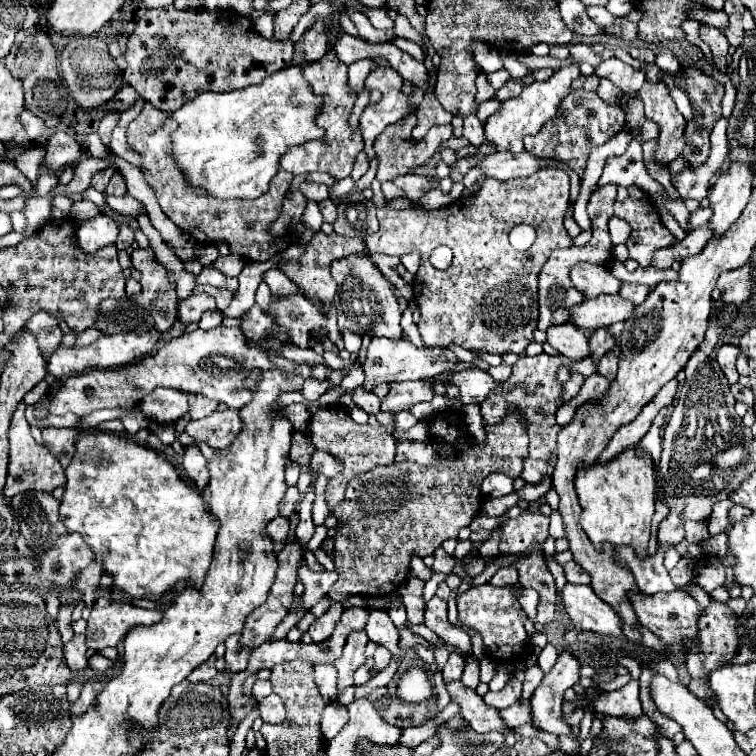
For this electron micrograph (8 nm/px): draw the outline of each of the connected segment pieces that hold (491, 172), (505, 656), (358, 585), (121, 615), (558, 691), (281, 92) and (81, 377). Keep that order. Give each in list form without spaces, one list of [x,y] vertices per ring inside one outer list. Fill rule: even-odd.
[[[494,152],[490,156],[480,158],[476,168],[480,168],[486,178],[506,182],[510,178],[530,176],[540,168],[540,160],[530,152],[522,152],[518,156],[510,152]]]
[[[492,584],[474,586],[468,592],[458,596],[458,618],[464,626],[478,630],[488,646],[490,654],[496,660],[512,660],[518,658],[530,644],[526,634],[526,612],[520,608],[518,600],[512,596],[508,588],[496,588]]]
[[[508,416],[498,426],[488,426],[486,432],[488,432],[486,434],[486,446],[478,446],[474,442],[462,442],[462,452],[458,452],[458,458],[454,462],[440,462],[438,466],[418,466],[418,464],[410,464],[410,462],[394,462],[390,466],[372,468],[372,472],[364,472],[364,476],[358,476],[356,480],[352,480],[352,484],[348,484],[344,500],[334,508],[334,518],[338,520],[338,526],[336,526],[336,560],[334,562],[336,562],[336,570],[338,570],[340,578],[330,588],[330,592],[328,592],[328,596],[332,598],[332,602],[342,602],[348,594],[362,594],[362,596],[388,596],[388,594],[392,594],[408,578],[412,554],[416,554],[420,558],[424,558],[428,554],[434,554],[434,550],[444,540],[458,538],[458,530],[464,528],[464,526],[468,526],[472,522],[472,518],[478,514],[480,504],[482,504],[482,496],[478,494],[478,484],[482,484],[482,480],[486,478],[486,474],[494,472],[494,466],[496,466],[496,472],[504,472],[510,478],[518,478],[520,476],[522,458],[528,452],[528,436],[526,436],[526,430],[524,430],[524,422],[518,416]]]
[[[98,598],[88,618],[86,646],[96,652],[108,646],[116,648],[124,640],[124,632],[128,632],[128,628],[148,626],[156,620],[160,620],[160,610],[144,610],[128,602]]]
[[[562,652],[558,656],[556,666],[544,676],[542,684],[536,688],[530,700],[530,708],[532,708],[532,724],[538,732],[554,736],[570,734],[570,728],[560,720],[562,694],[566,692],[566,688],[578,682],[580,678],[578,668],[580,668],[578,660],[572,654]]]
[[[290,66],[280,72],[274,72],[268,78],[264,78],[262,84],[248,86],[242,90],[202,92],[200,96],[196,96],[194,100],[186,102],[182,108],[170,114],[178,124],[178,128],[170,134],[170,138],[174,140],[172,158],[182,170],[184,180],[188,180],[192,188],[202,188],[206,196],[220,200],[258,198],[268,190],[268,182],[278,172],[278,160],[288,150],[288,146],[324,136],[324,130],[314,124],[320,104],[320,96],[314,96],[310,86],[304,82],[300,66]],[[256,138],[262,138],[264,154],[258,154]]]
[[[198,328],[194,332],[184,332],[178,338],[170,338],[160,350],[140,358],[138,364],[70,376],[52,396],[48,412],[58,416],[72,412],[82,418],[100,408],[134,408],[140,404],[142,396],[146,396],[158,386],[176,388],[180,392],[190,394],[202,394],[210,400],[226,404],[232,410],[240,410],[250,400],[250,392],[242,386],[242,378],[252,368],[272,368],[272,362],[264,352],[246,346],[246,338],[240,328]]]

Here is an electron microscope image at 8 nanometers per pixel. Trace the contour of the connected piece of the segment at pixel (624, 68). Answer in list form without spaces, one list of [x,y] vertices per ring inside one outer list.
[[[608,58],[604,60],[598,68],[596,68],[596,74],[600,78],[608,78],[612,80],[622,92],[626,94],[636,94],[640,90],[640,84],[644,84],[644,72],[642,70],[636,70],[628,64],[624,64],[622,60],[616,60],[616,58]]]

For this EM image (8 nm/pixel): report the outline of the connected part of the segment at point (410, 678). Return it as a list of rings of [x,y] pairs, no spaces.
[[[410,668],[402,674],[398,692],[396,692],[404,702],[410,704],[420,704],[432,696],[432,684],[424,668]]]

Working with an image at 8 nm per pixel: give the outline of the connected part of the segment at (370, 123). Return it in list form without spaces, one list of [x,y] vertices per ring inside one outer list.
[[[378,68],[374,72],[370,72],[370,76],[366,78],[366,86],[368,90],[378,88],[382,92],[382,98],[374,104],[368,104],[360,116],[360,128],[362,128],[362,138],[364,138],[364,152],[374,158],[374,140],[376,136],[388,126],[394,124],[398,120],[402,120],[404,116],[408,116],[410,112],[414,112],[418,108],[418,104],[424,98],[422,88],[416,88],[416,92],[412,92],[412,96],[404,96],[404,80],[400,78],[400,74],[394,68],[384,68],[384,72],[378,72]]]

